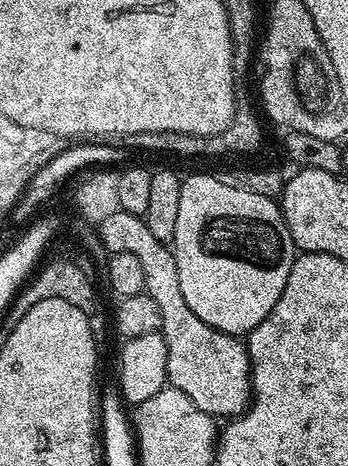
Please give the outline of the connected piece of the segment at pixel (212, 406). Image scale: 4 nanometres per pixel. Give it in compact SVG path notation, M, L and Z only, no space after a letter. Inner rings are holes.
M119 211L107 216L98 225L101 243L106 250L112 253L129 253L142 263L142 275L146 275L144 292L149 293L156 300L156 308L162 311L162 323L158 326L159 332L166 339L166 371L168 372L168 385L173 389L182 391L202 411L212 414L213 418L231 419L239 417L248 408L252 400L252 367L248 364L248 347L239 336L223 333L214 326L202 323L194 311L182 299L182 287L178 283L178 263L176 254L165 242L154 239L150 227L146 227L143 217L136 217L132 213Z

